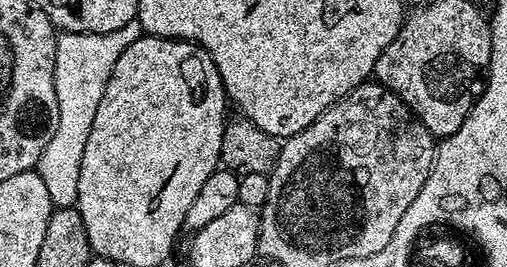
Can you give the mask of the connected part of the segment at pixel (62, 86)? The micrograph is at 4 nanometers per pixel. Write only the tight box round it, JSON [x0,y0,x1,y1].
[35,19,142,207]

